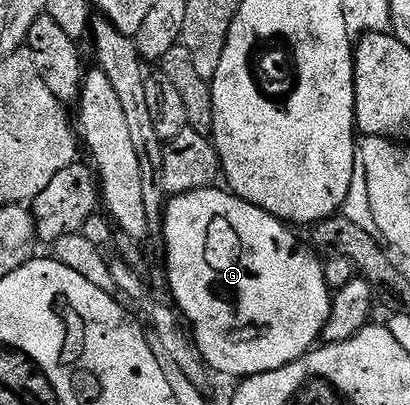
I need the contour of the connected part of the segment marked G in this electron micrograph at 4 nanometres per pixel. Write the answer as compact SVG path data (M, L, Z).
M211 186L202 190L192 190L186 194L172 195L164 209L164 218L165 248L169 252L169 290L173 293L174 298L172 301L175 303L176 309L183 315L184 321L186 323L189 321L193 325L192 337L195 339L196 346L210 371L216 372L218 370L221 374L230 374L231 377L237 378L236 380L244 380L251 377L252 374L262 374L283 368L287 364L299 360L318 345L324 332L324 326L328 322L333 302L329 284L325 279L325 267L322 259L308 245L305 247L289 231L292 229L286 223L255 204L244 202L228 189Z

